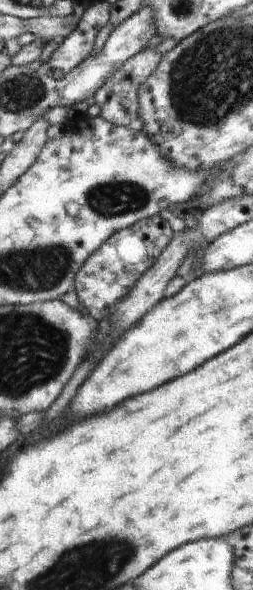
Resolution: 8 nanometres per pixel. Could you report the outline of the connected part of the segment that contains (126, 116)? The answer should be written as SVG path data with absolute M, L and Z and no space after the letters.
M147 46L143 51L131 56L123 66L119 66L119 70L115 70L109 76L107 82L94 93L95 104L101 109L100 115L103 120L107 120L107 122L111 122L111 124L117 126L139 126L139 104L137 96L139 86L159 66L161 58L163 58L163 54L156 52L155 47Z

